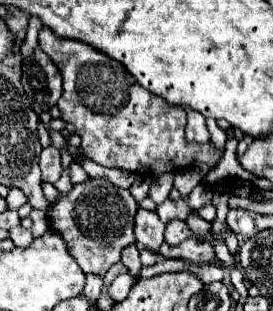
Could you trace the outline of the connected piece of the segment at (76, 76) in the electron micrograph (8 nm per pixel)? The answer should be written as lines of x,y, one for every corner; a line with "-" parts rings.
49,27
39,31
39,47
53,59
63,77
63,95
57,103
61,119
75,125
87,159
103,167
139,175
179,173
197,161
211,169
219,165
223,149
215,149
211,141
189,143
185,139
185,111
181,107
169,107
165,99
143,89
135,77
109,55
81,41
61,39

